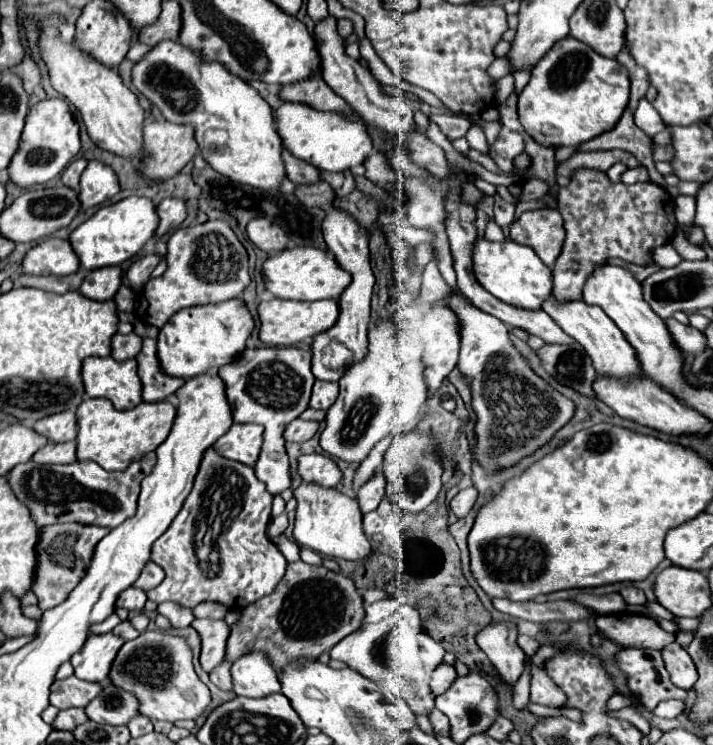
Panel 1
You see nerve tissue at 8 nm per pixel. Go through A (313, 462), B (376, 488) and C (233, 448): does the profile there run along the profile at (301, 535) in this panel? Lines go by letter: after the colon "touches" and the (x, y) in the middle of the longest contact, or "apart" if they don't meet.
A: touches (318, 485)
B: touches (358, 506)
C: apart

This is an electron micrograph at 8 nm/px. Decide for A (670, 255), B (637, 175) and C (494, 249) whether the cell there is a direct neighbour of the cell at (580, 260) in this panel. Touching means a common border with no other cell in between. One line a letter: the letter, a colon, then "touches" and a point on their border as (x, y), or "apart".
A: touches (656, 246)
B: touches (634, 182)
C: touches (552, 280)

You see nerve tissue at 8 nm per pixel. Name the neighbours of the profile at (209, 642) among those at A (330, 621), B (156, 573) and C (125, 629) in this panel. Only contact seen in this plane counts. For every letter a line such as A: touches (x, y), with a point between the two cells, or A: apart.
A: touches (226, 642)
B: apart
C: apart

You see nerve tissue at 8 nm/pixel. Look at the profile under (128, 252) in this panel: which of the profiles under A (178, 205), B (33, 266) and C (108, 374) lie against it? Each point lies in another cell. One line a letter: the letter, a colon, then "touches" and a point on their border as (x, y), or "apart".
A: touches (158, 221)
B: touches (75, 253)
C: apart

